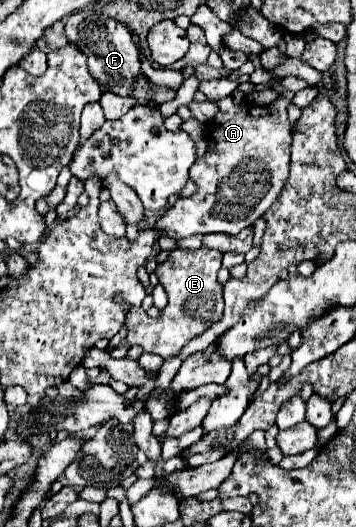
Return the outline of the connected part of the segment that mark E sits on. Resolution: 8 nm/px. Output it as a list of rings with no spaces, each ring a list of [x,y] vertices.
[[[205,246],[199,250],[183,250],[183,248],[173,250],[155,270],[159,282],[165,286],[165,290],[169,294],[169,304],[165,306],[161,318],[149,318],[141,306],[129,308],[125,312],[127,344],[141,346],[145,352],[153,352],[153,354],[159,354],[163,360],[169,360],[169,358],[177,356],[187,342],[191,342],[193,338],[197,338],[199,334],[209,330],[217,320],[221,320],[221,316],[223,316],[223,284],[217,280],[217,272],[221,270],[221,258],[223,258],[223,254],[219,254],[219,250],[211,250]]]

